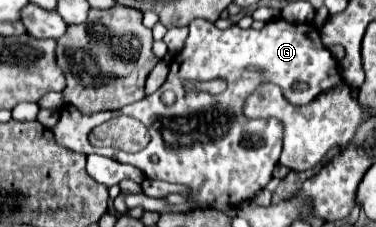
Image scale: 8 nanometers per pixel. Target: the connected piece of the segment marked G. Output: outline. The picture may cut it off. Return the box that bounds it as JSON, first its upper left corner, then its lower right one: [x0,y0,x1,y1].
[53,19,341,209]

